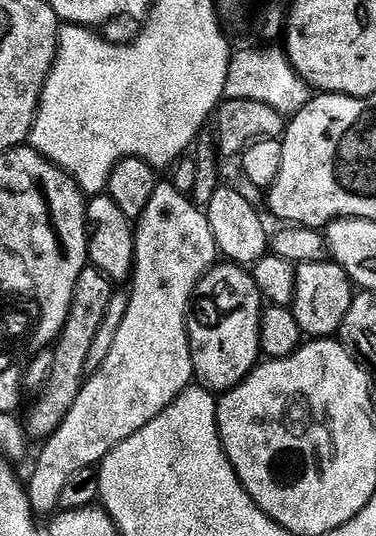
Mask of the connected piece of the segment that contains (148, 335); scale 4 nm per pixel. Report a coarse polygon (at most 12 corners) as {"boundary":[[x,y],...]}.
{"boundary":[[158,182],[136,220],[129,304],[37,459],[48,516],[194,382],[188,318],[219,252]]}

